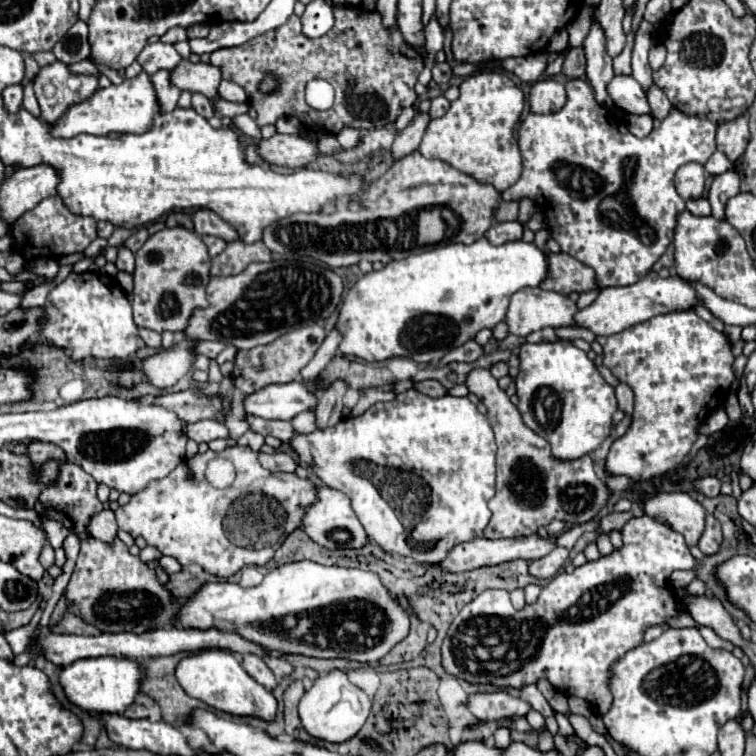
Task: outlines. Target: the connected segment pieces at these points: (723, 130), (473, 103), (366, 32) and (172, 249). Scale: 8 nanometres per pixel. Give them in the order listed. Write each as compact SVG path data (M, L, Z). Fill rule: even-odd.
M740 116L732 122L724 122L718 126L718 134L716 134L718 150L724 152L730 162L736 162L742 156L742 152L748 146L748 140L750 140L750 132L748 132L746 116Z
M482 70L460 84L460 96L442 118L430 120L418 152L424 158L440 158L454 168L474 176L478 182L492 184L504 192L522 172L522 156L514 136L524 110L524 92L502 70Z
M334 6L334 18L336 18L334 28L326 36L320 36L320 38L312 40L312 38L308 38L300 32L300 18L296 14L292 14L282 26L278 26L278 28L266 32L266 34L260 34L260 36L248 40L242 46L214 50L210 54L210 62L222 70L222 76L226 80L232 80L232 82L240 84L246 90L250 106L258 112L256 122L260 126L274 124L278 118L284 118L284 116L294 116L308 130L318 128L320 132L338 134L346 126L360 128L360 130L376 130L376 128L382 128L388 122L394 122L398 118L398 114L406 106L412 106L418 98L416 92L414 92L414 84L418 82L418 76L420 76L422 66L424 66L422 56L420 54L414 54L412 58L404 56L398 50L398 46L408 46L402 40L402 34L398 30L388 32L382 26L380 12L376 12L376 10L370 12L362 6ZM268 72L276 74L278 80L280 80L280 88L274 94L262 94L258 90L258 82ZM314 78L324 78L336 88L336 102L326 112L318 112L318 110L310 108L304 100L304 88Z
M164 228L152 234L136 252L132 310L140 328L154 332L184 332L196 308L206 308L206 284L210 280L210 256L194 230Z

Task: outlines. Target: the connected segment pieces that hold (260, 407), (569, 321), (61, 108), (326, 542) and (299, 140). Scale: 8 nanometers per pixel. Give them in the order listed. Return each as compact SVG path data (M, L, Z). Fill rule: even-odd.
M288 382L262 388L262 392L252 392L244 400L246 414L268 418L268 420L292 420L304 410L316 408L318 398L308 390L306 384Z
M522 288L510 300L506 324L510 334L528 336L546 326L572 326L576 310L576 304L564 294L542 288Z
M54 62L38 72L34 80L34 92L44 120L56 122L70 106L88 100L98 90L96 76L80 74L76 76L76 86L72 82L72 76L74 74L64 62Z
M322 486L316 490L318 500L314 504L310 504L310 508L306 508L306 516L302 518L300 528L320 546L328 548L328 550L336 550L336 548L362 548L368 540L356 512L352 510L350 498L334 488Z
M274 134L268 140L260 140L256 146L256 152L268 164L302 168L318 156L318 146L316 142L310 142L302 136Z

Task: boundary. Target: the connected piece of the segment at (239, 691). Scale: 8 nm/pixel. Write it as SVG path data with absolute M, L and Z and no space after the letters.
M204 650L180 660L176 678L188 696L202 700L216 710L232 716L254 716L266 722L276 718L278 702L272 692L258 684L228 650Z

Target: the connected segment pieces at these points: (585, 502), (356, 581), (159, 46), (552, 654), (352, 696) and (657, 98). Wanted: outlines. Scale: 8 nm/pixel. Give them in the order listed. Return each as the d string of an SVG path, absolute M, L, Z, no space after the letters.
M474 368L466 378L466 386L488 408L488 422L498 446L496 494L490 500L492 518L484 528L484 536L490 540L530 536L538 528L546 528L554 518L566 524L586 524L596 518L596 514L608 504L610 490L596 474L592 458L580 456L578 460L558 460L552 452L546 456L546 448L550 448L550 444L534 430L526 428L518 408L510 402L506 392L500 390L490 370Z
M312 560L290 562L270 570L264 582L254 588L244 588L234 582L206 582L194 596L186 598L178 612L182 628L196 630L224 630L238 632L244 640L250 640L270 654L302 654L314 658L346 658L360 664L376 664L386 652L402 642L410 632L410 612L398 598L394 598L380 582L376 572L344 566L322 566Z
M150 42L150 44L146 44L142 48L142 52L138 54L138 58L136 58L136 62L142 66L142 70L148 72L150 76L154 72L158 72L160 68L174 70L180 60L182 60L182 56L174 50L172 44L166 44L166 42Z
M650 516L632 518L622 530L624 546L614 550L596 562L586 562L572 574L558 574L534 604L526 604L522 610L514 610L508 590L484 590L470 604L466 604L460 614L450 624L450 630L442 642L442 666L448 674L466 680L470 684L492 684L498 688L524 688L546 678L560 694L584 698L596 714L606 714L612 704L610 696L610 676L612 664L620 660L626 652L634 650L644 636L644 630L656 624L668 624L672 628L694 626L700 630L706 644L712 648L734 650L734 644L722 640L716 632L706 626L694 624L692 616L680 610L676 598L670 594L668 576L674 570L692 570L696 560L688 552L684 538L672 528L650 520Z
M332 670L324 676L318 676L314 680L314 686L306 690L306 694L300 700L300 720L306 732L318 740L326 742L346 742L352 738L366 722L372 708L372 700L364 690L360 690L356 684L350 682L346 672Z
M650 86L648 90L648 104L650 104L650 114L656 120L664 120L670 114L670 100L666 98L666 94L658 88L658 86Z

